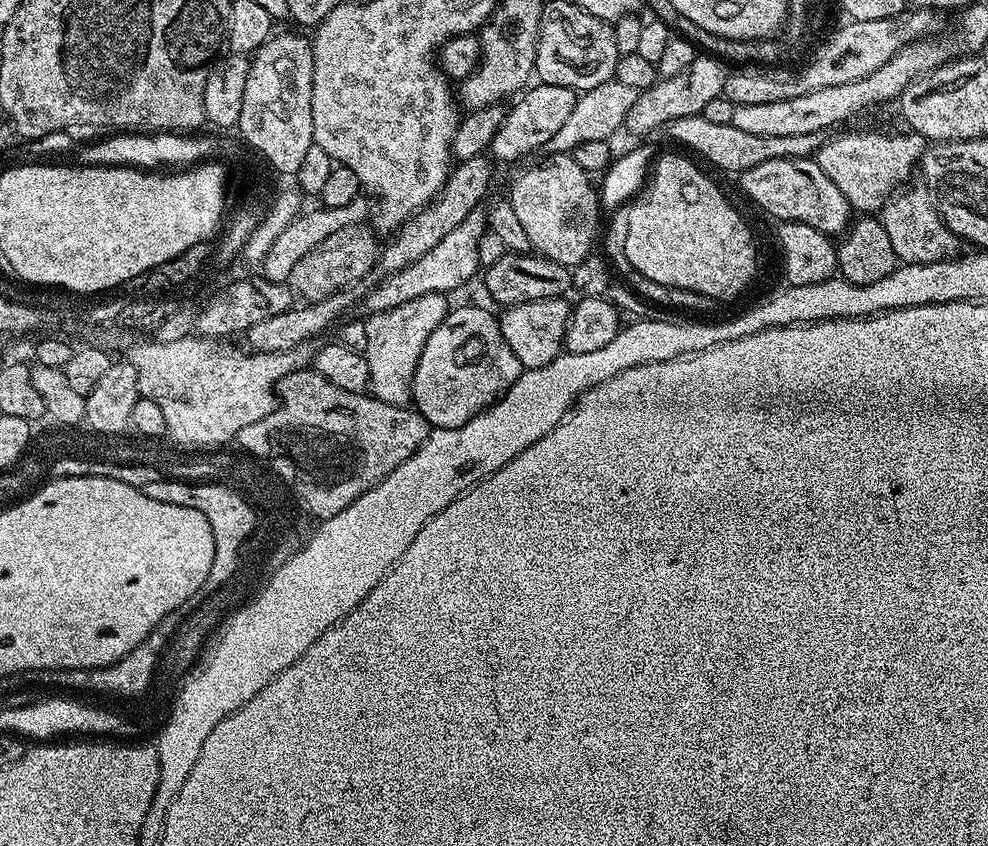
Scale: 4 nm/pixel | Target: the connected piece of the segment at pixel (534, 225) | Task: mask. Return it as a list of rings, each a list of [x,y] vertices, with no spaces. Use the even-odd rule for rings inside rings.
[[[548,154],[541,164],[528,168],[516,180],[510,199],[514,206],[514,214],[518,214],[518,222],[522,222],[526,230],[526,238],[530,238],[533,249],[539,255],[550,258],[559,264],[573,265],[582,262],[582,258],[593,255],[596,235],[600,232],[601,197],[597,189],[592,189],[593,177],[574,162],[571,154]]]

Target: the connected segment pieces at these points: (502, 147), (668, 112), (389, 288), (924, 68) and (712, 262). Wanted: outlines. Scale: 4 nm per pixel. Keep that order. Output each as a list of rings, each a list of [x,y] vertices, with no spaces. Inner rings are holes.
[[[533,83],[515,101],[517,104],[512,109],[509,107],[505,111],[504,121],[492,136],[491,159],[496,162],[499,160],[520,160],[530,152],[536,151],[539,146],[540,148],[546,146],[550,138],[554,134],[558,134],[558,130],[565,124],[566,118],[570,118],[570,113],[574,111],[576,105],[576,97],[577,93],[566,86]]]
[[[707,54],[697,55],[694,62],[690,62],[690,66],[686,66],[686,70],[682,70],[682,74],[674,74],[674,78],[666,78],[665,80],[657,79],[654,86],[650,86],[646,91],[637,95],[634,106],[630,106],[630,114],[626,121],[627,131],[632,131],[638,138],[644,138],[647,132],[652,132],[655,128],[663,129],[678,118],[690,118],[691,116],[701,115],[704,106],[714,98],[723,96],[724,87],[726,86],[726,78],[729,69],[726,67],[725,61],[716,59],[715,56]]]
[[[477,210],[466,214],[466,218],[462,218],[462,222],[458,222],[458,226],[454,226],[454,230],[450,230],[450,234],[446,234],[446,238],[442,238],[442,242],[438,242],[438,246],[434,246],[434,250],[426,250],[426,254],[422,254],[422,258],[418,258],[418,262],[414,262],[394,274],[383,277],[379,281],[381,284],[375,285],[373,283],[362,301],[362,308],[365,308],[365,313],[371,314],[394,310],[394,306],[402,306],[406,302],[414,302],[414,298],[422,298],[426,294],[434,292],[452,294],[455,288],[462,287],[476,271],[476,275],[481,271],[482,265],[478,258],[478,242],[485,230],[486,216],[483,211]]]
[[[925,38],[907,44],[890,62],[878,66],[874,74],[858,78],[856,82],[845,82],[843,86],[825,86],[823,90],[810,90],[802,98],[786,98],[786,102],[765,102],[754,106],[735,106],[731,124],[749,134],[771,134],[777,138],[790,134],[824,134],[835,124],[851,118],[855,112],[868,108],[871,104],[884,104],[887,100],[895,101],[900,91],[925,72],[932,72],[940,64],[953,59],[952,44],[948,40]]]
[[[668,152],[657,155],[654,163],[650,168],[650,179],[647,181],[646,187],[623,209],[624,212],[624,256],[628,259],[629,269],[632,272],[641,272],[646,278],[650,278],[654,282],[664,284],[668,288],[685,288],[691,292],[697,292],[708,297],[709,301],[716,300],[732,300],[748,283],[752,280],[752,275],[756,272],[756,244],[752,241],[752,232],[748,229],[748,224],[743,220],[742,212],[735,209],[734,206],[727,201],[724,196],[724,188],[716,185],[706,173],[705,169],[699,163],[691,164],[687,160],[689,157],[675,156],[674,153]]]

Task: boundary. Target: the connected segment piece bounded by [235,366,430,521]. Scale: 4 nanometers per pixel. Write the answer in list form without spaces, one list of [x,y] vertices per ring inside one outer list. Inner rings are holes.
[[[311,367],[299,368],[296,372],[286,374],[278,385],[278,403],[276,409],[266,418],[258,422],[250,422],[237,434],[235,443],[241,444],[243,451],[250,456],[271,457],[277,462],[277,472],[281,472],[292,488],[299,493],[303,501],[312,512],[318,512],[323,521],[334,518],[346,506],[350,506],[362,494],[371,488],[376,488],[410,454],[422,446],[428,436],[430,425],[428,420],[415,407],[403,404],[387,404],[376,399],[371,394],[341,390],[334,386],[334,382],[326,382],[322,374],[318,374]]]

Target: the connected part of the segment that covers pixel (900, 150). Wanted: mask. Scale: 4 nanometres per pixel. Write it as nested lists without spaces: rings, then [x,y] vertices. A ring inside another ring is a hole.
[[[909,131],[907,135],[887,136],[884,132],[844,132],[841,136],[829,135],[816,149],[814,159],[857,213],[876,214],[884,207],[884,201],[893,189],[904,182],[899,180],[906,179],[914,172],[924,155],[924,137],[914,131]]]

